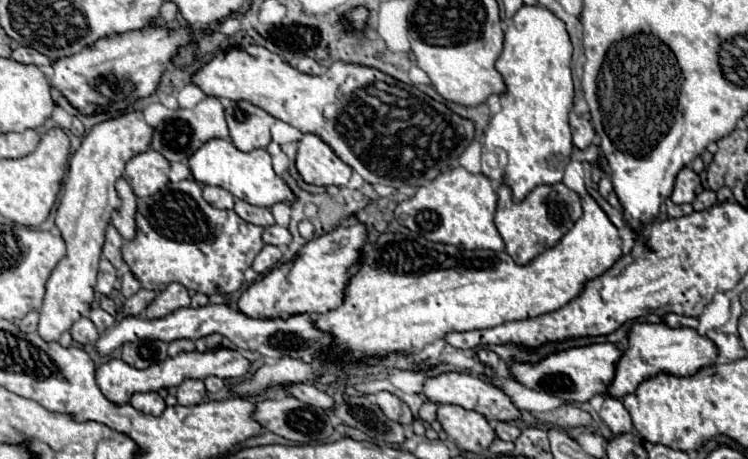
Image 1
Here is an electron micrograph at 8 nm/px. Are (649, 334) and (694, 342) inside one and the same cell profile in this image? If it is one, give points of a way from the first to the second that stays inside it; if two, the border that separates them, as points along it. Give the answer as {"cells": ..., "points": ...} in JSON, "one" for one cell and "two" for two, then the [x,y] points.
{"cells":"one","points":[[652,348],[672,350]]}

